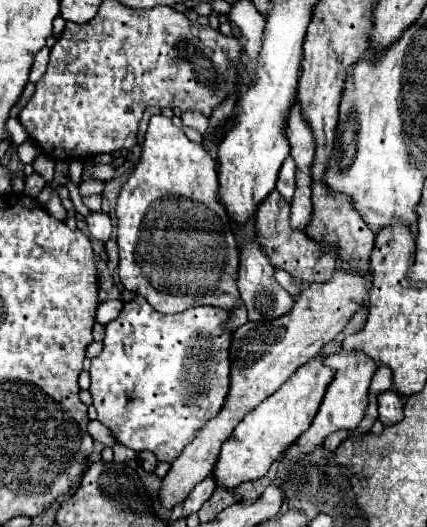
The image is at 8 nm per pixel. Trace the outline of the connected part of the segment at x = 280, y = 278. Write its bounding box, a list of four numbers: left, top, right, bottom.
[275,268,301,300]

